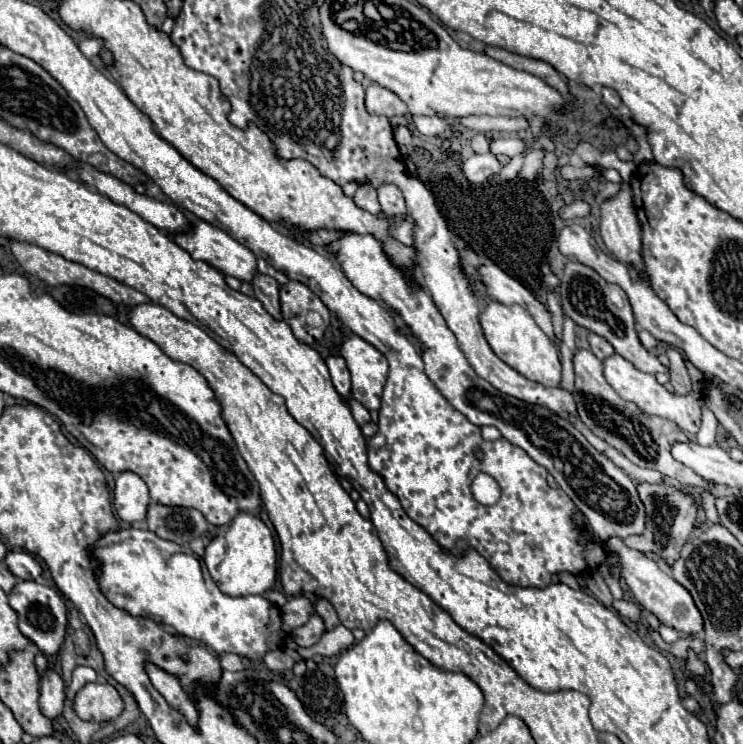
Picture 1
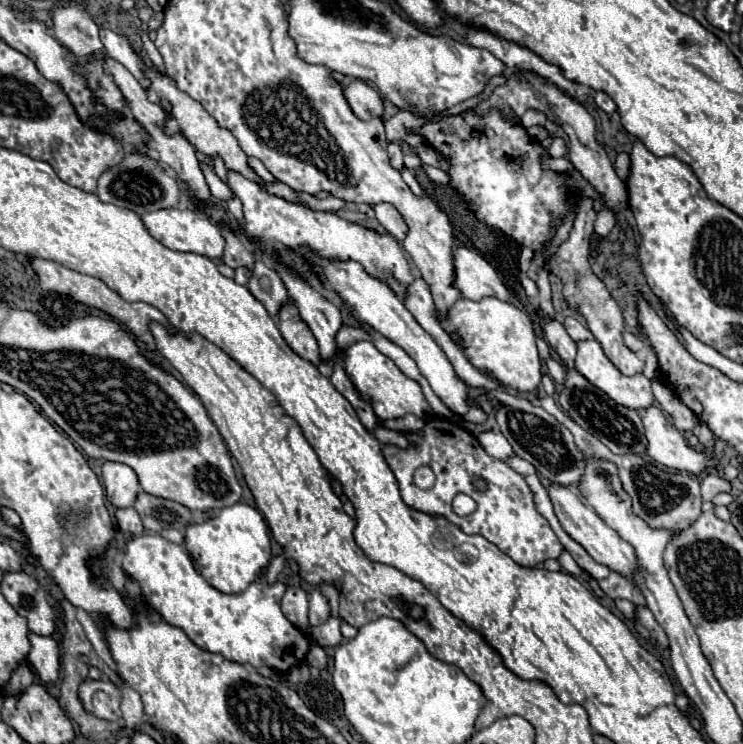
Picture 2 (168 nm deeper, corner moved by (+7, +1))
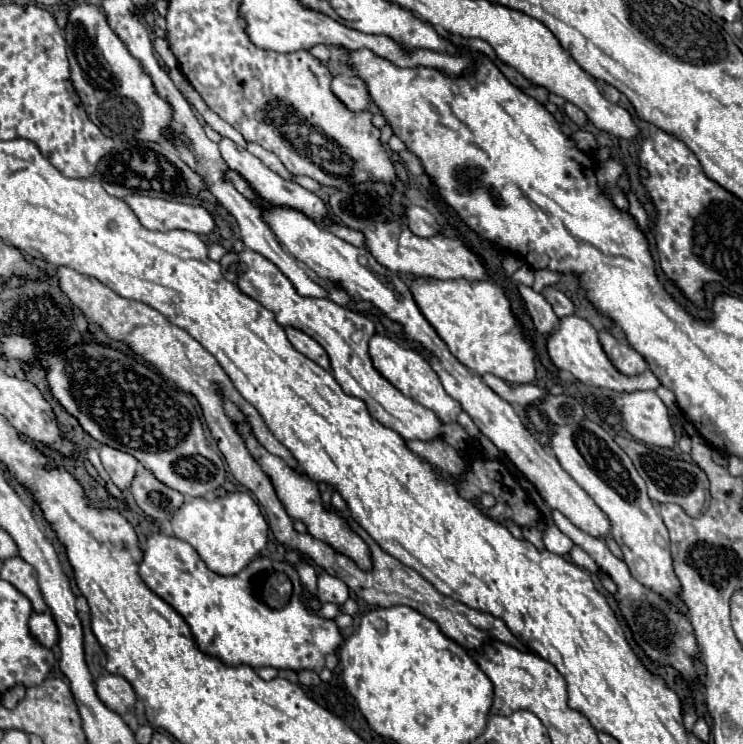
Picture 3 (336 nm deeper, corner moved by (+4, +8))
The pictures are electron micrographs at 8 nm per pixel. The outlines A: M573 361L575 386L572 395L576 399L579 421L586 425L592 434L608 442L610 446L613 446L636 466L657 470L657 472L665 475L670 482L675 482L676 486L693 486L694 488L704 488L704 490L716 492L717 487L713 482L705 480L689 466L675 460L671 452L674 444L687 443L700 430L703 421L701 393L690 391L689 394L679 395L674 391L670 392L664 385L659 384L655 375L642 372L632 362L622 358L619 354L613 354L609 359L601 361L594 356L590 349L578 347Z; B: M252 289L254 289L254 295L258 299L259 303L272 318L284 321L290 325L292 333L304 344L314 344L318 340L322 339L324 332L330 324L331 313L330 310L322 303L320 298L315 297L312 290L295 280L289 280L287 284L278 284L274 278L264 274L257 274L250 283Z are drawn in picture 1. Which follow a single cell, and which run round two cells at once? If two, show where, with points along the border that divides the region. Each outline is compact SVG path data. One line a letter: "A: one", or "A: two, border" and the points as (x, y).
A: two, border (602, 361), (603, 376), (619, 395), (632, 401), (648, 414), (670, 419), (690, 437)
B: two, border (281, 285), (278, 295), (283, 320)

